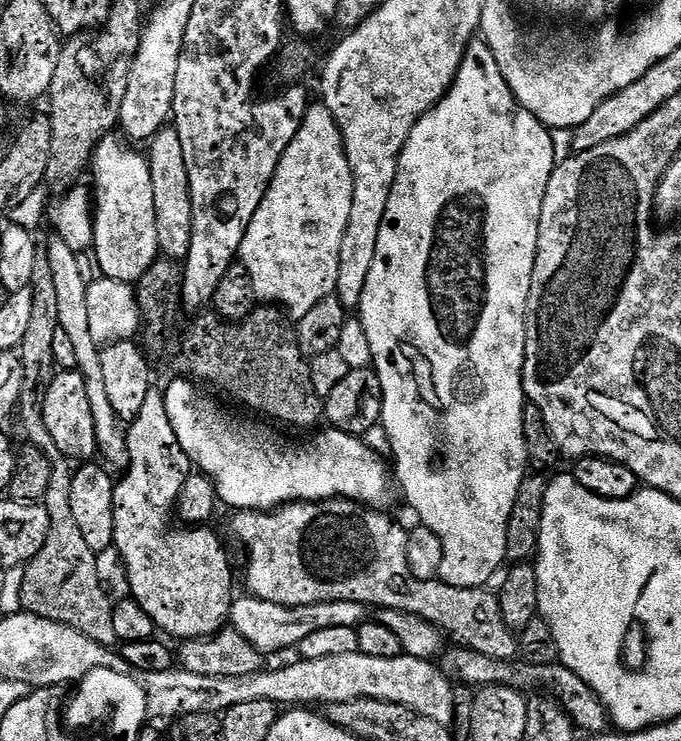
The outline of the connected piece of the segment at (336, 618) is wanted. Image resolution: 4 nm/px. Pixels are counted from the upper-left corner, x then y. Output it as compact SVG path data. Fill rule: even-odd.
M251 594L233 599L230 627L250 642L261 654L280 652L283 648L295 649L303 640L318 630L334 630L334 626L356 628L369 619L370 612L364 606L350 606L346 602L322 602L301 608L286 608L274 602L266 602Z

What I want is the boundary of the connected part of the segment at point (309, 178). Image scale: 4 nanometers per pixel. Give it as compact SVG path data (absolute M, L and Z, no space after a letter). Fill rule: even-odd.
M312 110L305 115L300 128L290 142L290 146L286 146L286 150L276 167L276 172L273 174L267 190L264 192L262 202L246 230L246 238L242 238L242 246L240 247L240 255L238 257L239 263L243 264L245 270L248 271L248 277L252 279L252 291L255 299L268 306L279 306L293 321L302 319L311 308L318 306L318 302L322 302L322 298L331 296L336 291L336 283L338 282L338 254L342 250L342 234L346 234L346 222L350 222L350 206L352 205L353 198L350 164L344 153L344 143L340 137L340 131L332 115L327 110L319 111L315 112L315 110Z

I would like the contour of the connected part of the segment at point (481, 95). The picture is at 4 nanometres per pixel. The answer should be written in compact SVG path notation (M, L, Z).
M469 46L464 50L464 57L460 62L460 68L456 71L456 76L452 80L452 84L448 87L448 92L442 99L436 103L435 108L426 113L414 126L414 130L410 130L410 138L406 142L406 146L402 150L402 154L398 158L398 166L396 167L396 177L394 178L394 186L390 190L390 198L386 202L386 214L382 218L382 226L378 230L378 244L374 250L374 263L370 266L370 275L366 278L366 286L362 290L362 298L358 305L358 319L362 322L362 326L366 332L366 342L370 344L370 354L372 355L371 367L374 369L378 382L382 386L382 394L384 395L384 415L382 417L382 425L389 435L388 448L392 452L391 463L394 465L394 480L400 483L400 488L404 491L404 496L408 499L408 504L414 511L420 515L419 523L430 529L436 535L442 544L442 566L440 567L439 579L445 584L454 586L455 588L483 588L491 585L492 575L503 569L506 564L506 534L507 523L510 522L511 511L514 510L515 499L518 498L519 488L522 486L526 473L529 471L530 465L528 455L526 454L526 446L522 438L522 410L526 403L524 394L524 355L526 354L526 306L530 298L530 282L532 281L532 271L534 270L534 258L538 250L538 226L542 218L542 202L546 194L546 186L550 182L552 172L557 166L558 155L556 156L556 144L552 141L553 133L544 127L542 122L538 122L538 118L534 118L527 112L526 109L520 107L516 103L516 99L512 96L512 91L506 86L506 82L502 78L500 68L496 65L496 60L492 57L492 51L487 46Z

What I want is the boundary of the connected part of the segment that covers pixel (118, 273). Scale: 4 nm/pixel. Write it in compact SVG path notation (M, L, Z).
M105 138L101 140L100 145L96 147L95 152L92 153L90 159L90 172L94 176L94 184L92 183L92 195L93 195L93 242L92 242L92 255L96 260L96 264L100 271L98 271L103 277L118 281L118 283L124 283L129 285L135 285L146 274L146 270L155 264L158 257L161 255L160 243L158 242L158 226L156 225L156 211L154 210L154 185L150 182L150 166L147 159L143 155L131 152L127 148L127 143L119 144L118 141L112 140L113 138Z

